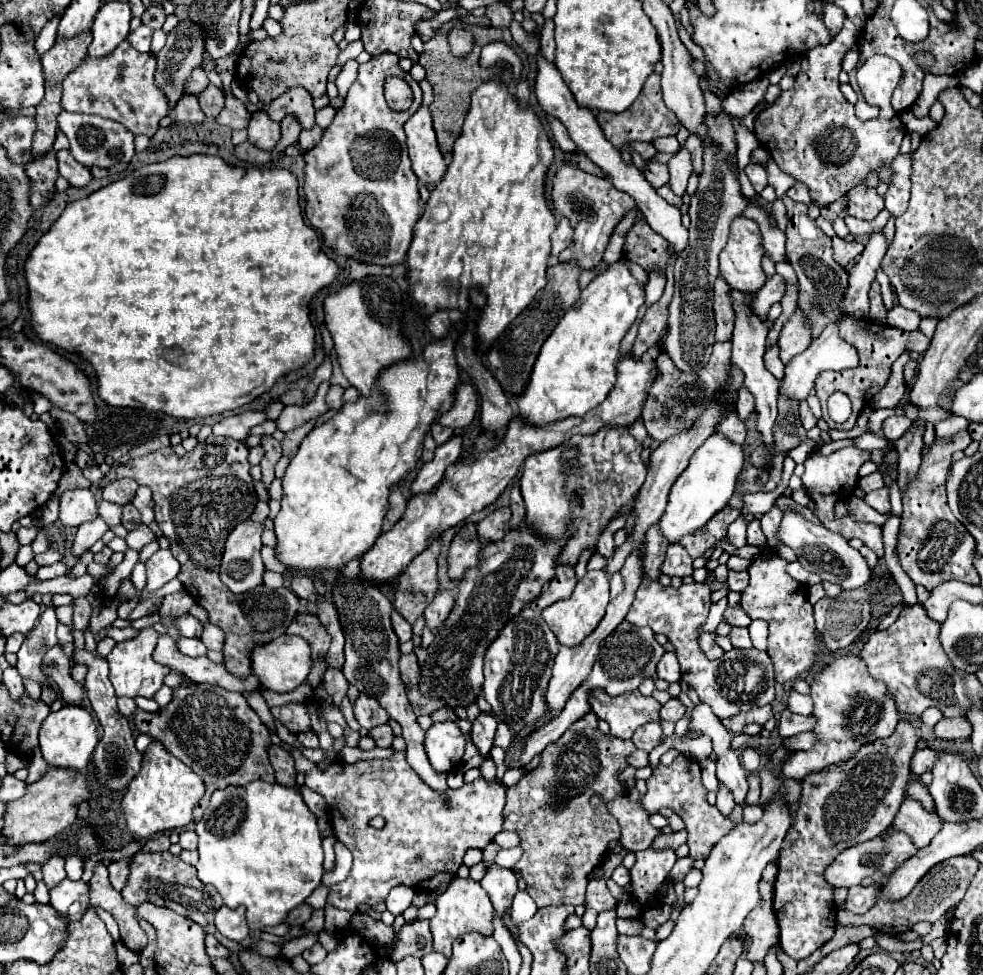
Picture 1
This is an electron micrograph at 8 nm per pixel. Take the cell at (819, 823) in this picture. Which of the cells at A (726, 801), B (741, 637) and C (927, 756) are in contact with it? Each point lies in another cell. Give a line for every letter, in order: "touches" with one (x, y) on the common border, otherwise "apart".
A: apart
B: apart
C: touches (910, 762)

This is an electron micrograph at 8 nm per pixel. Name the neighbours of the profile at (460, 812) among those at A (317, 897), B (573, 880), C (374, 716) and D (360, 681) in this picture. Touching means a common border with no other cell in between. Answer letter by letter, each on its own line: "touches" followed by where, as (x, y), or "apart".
A: touches (327, 896)
B: touches (503, 808)
C: apart
D: touches (421, 778)

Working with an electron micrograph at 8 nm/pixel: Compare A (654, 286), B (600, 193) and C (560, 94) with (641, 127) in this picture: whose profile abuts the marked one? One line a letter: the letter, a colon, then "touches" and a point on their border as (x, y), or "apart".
A: apart
B: apart
C: touches (605, 135)

